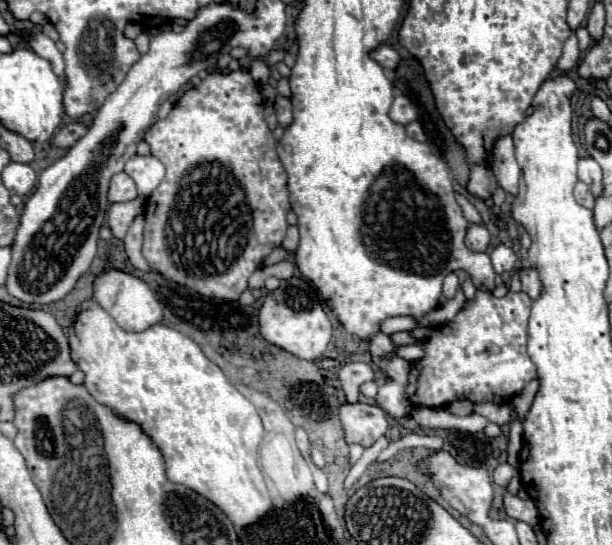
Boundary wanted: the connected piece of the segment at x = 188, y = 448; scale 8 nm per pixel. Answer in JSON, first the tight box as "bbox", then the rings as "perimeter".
{"bbox":[70,269,274,529],"perimeter":[[[116,269],[98,277],[94,283],[94,301],[86,301],[78,307],[74,321],[76,339],[70,343],[72,359],[86,373],[84,385],[98,403],[138,423],[144,433],[150,435],[150,439],[164,453],[166,475],[170,481],[186,485],[188,489],[194,489],[198,495],[218,505],[218,509],[230,517],[236,529],[258,523],[266,513],[274,509],[264,475],[256,463],[256,449],[264,435],[258,411],[228,381],[224,371],[202,353],[198,343],[178,333],[176,329],[158,325],[160,321],[162,309],[148,283]]]}

